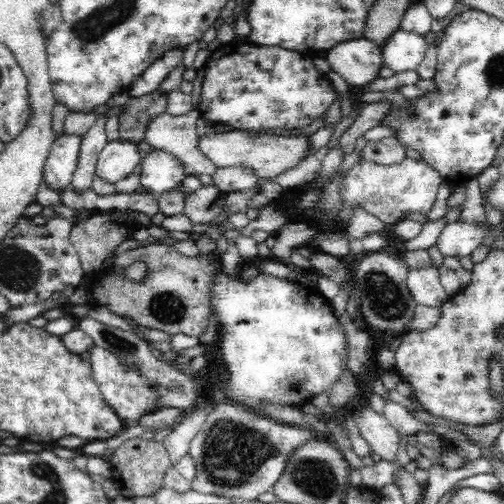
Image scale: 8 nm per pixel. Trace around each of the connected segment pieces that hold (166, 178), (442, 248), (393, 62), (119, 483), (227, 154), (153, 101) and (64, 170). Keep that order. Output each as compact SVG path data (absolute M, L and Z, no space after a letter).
M156 149L150 156L141 158L141 164L139 181L146 194L158 197L185 179L182 173L183 164L168 152Z
M452 222L445 225L436 241L436 246L443 257L470 256L480 244L488 244L491 250L502 248L503 227L488 229L488 226L474 226L464 222Z
M401 28L398 29L388 39L388 42L381 48L384 66L391 68L394 73L404 72L404 70L415 70L416 66L422 62L428 43L423 35L411 33Z
M140 436L126 440L118 446L109 463L115 487L120 490L120 494L131 499L136 496L150 496L157 492L163 484L166 470L173 465L160 438L144 440Z
M262 131L244 132L225 132L209 134L206 138L200 138L198 142L199 152L208 158L214 165L220 168L226 166L244 166L244 168L253 169L260 178L274 178L280 172L296 166L304 158L308 146L308 138L282 138L282 136L270 136L262 134Z
M160 91L146 96L130 99L121 108L119 119L119 141L134 144L145 140L148 124L158 116L162 116L167 108L167 96Z
M60 134L54 142L42 172L42 181L60 196L64 189L71 186L80 153L81 137L69 135Z

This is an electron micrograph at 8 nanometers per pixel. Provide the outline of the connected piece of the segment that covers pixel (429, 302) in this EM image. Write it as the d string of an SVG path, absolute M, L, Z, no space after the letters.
M436 267L409 269L405 281L417 305L440 309L449 299L440 284Z

